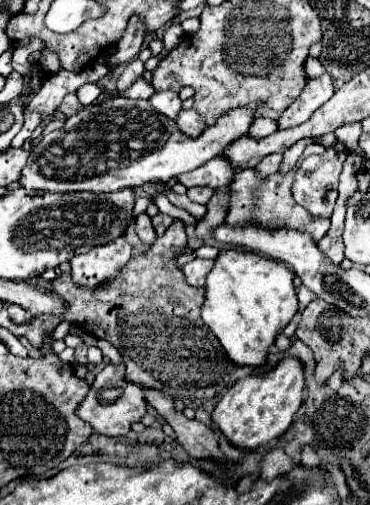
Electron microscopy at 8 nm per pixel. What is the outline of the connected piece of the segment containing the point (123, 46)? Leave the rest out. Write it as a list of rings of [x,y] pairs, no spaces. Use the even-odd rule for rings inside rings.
[[[129,19],[127,31],[123,33],[121,41],[117,43],[117,53],[113,55],[113,63],[109,65],[109,69],[135,59],[135,55],[141,51],[141,45],[145,41],[145,33],[147,33],[147,27],[143,27],[139,23],[139,19]]]

